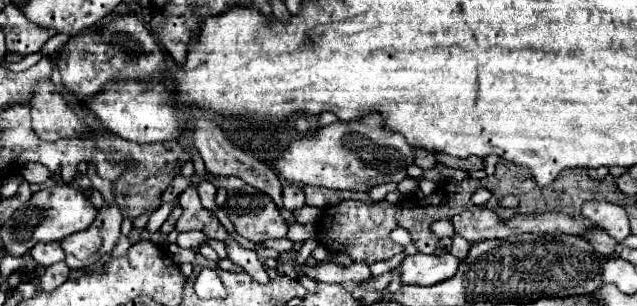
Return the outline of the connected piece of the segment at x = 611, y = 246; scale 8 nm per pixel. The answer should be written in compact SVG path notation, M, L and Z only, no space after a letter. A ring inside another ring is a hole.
M599 229L593 235L589 235L589 241L593 243L593 249L597 249L597 253L601 253L601 255L611 255L617 247L617 241Z

